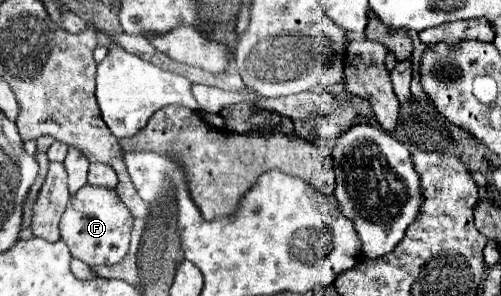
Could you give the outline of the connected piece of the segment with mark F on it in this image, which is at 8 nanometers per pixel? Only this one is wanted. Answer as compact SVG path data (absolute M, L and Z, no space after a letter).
M86 184L70 198L60 220L60 234L74 258L86 262L88 266L108 266L118 264L128 254L132 224L134 216L118 198L114 188Z

